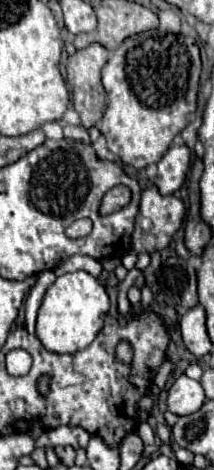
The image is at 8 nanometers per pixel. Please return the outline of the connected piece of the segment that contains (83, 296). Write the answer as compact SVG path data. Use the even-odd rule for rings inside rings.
M84 270L68 272L56 278L56 282L48 288L36 320L36 336L42 346L56 354L76 354L84 350L96 334L102 330L104 320L108 316L108 294L102 284L94 276Z

